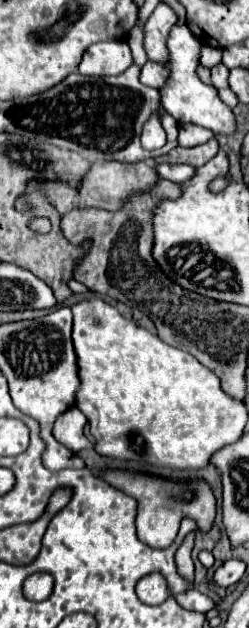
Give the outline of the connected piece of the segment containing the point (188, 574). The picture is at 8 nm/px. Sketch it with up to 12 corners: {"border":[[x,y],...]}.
{"border":[[190,532],[176,552],[178,574],[194,582],[194,562],[190,558],[194,536]]}

